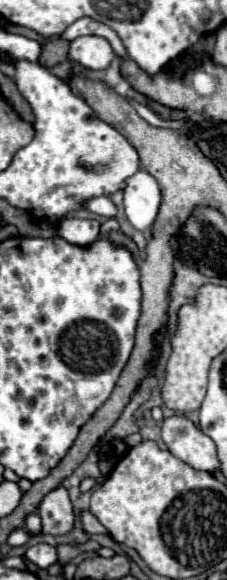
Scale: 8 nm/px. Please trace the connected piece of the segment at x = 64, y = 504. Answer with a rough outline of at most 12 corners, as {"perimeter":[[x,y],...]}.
{"perimeter":[[65,487],[45,495],[43,533],[65,535],[75,511]]}

